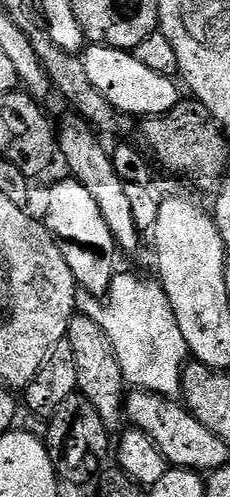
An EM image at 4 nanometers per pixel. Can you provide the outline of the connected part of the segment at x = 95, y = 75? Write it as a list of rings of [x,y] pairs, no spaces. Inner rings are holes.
[[[89,45],[84,50],[83,60],[91,87],[95,87],[95,91],[99,91],[99,95],[103,95],[103,99],[107,99],[107,103],[114,105],[122,115],[134,113],[137,119],[161,117],[177,105],[178,82],[143,67],[143,63],[139,63],[139,59],[132,52],[112,49],[106,45]]]

